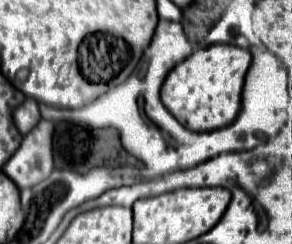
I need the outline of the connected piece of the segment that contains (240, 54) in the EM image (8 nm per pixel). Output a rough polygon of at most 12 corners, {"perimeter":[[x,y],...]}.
{"perimeter":[[193,51],[161,101],[191,131],[235,121],[251,53]]}

